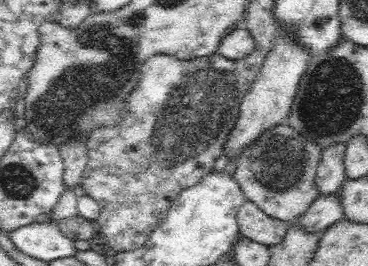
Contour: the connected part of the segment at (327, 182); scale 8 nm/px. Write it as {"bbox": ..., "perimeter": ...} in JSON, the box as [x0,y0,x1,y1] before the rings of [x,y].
{"bbox":[316,143,347,196],"perimeter":[[[347,143],[330,145],[322,151],[322,156],[316,169],[316,185],[320,196],[336,193],[346,181],[344,157]]]}

